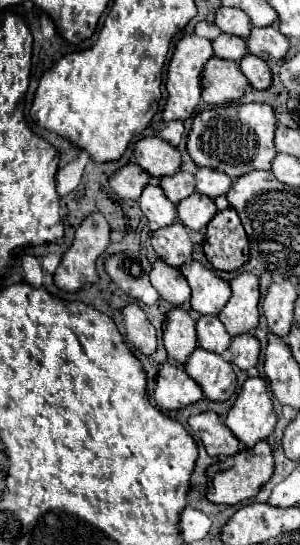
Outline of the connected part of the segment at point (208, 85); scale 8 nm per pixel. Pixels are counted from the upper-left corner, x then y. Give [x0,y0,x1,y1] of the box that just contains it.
[201,56,249,104]

